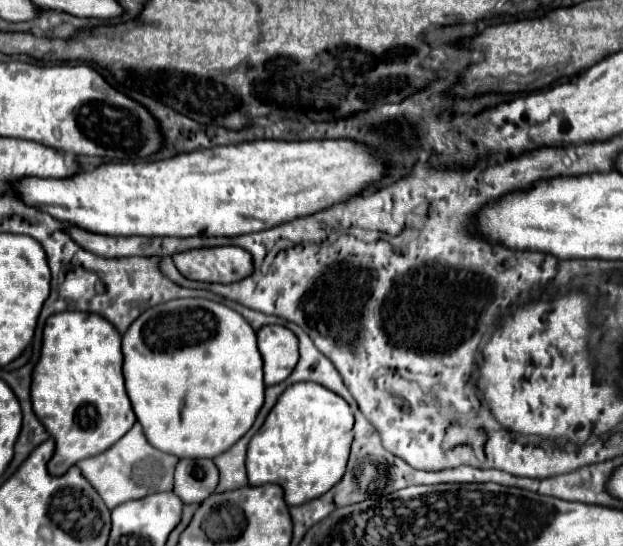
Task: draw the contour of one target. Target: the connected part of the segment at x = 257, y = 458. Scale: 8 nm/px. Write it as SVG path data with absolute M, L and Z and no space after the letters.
M295 383L287 387L269 411L263 427L253 435L247 447L247 479L249 485L277 483L285 491L287 505L301 505L327 493L345 473L349 447L353 441L353 413L339 395L317 383Z

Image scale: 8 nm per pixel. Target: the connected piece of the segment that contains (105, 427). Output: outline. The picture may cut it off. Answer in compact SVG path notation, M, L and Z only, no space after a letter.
M79 311L47 319L41 357L31 375L31 403L55 439L55 455L47 463L51 475L63 475L77 461L107 451L133 427L135 413L125 393L121 365L121 335L107 319Z

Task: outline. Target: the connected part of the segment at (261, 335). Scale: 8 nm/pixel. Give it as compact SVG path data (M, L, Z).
M267 325L257 331L257 343L263 357L265 385L277 385L287 379L299 359L297 337L283 325Z

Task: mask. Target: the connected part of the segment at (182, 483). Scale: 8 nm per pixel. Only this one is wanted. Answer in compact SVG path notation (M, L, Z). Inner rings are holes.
M181 459L175 467L173 493L183 503L201 503L219 481L217 467L211 459Z

